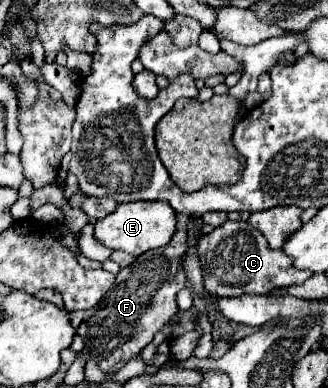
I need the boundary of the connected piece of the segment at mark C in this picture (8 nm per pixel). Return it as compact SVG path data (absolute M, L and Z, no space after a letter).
M224 222L214 228L210 234L204 234L198 244L198 256L202 260L204 286L210 294L216 296L234 296L234 294L268 294L276 288L288 288L302 284L312 276L312 272L296 270L294 260L284 254L284 250L272 250L262 236L248 222Z

